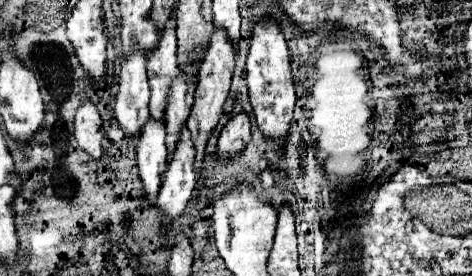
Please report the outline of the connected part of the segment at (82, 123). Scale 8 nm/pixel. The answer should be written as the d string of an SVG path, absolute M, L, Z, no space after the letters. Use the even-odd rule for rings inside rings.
M85 100L79 106L77 116L75 116L75 140L95 160L99 160L103 156L101 142L103 142L105 134L99 132L101 126L103 126L103 122L101 122L101 116L99 116L95 104Z

